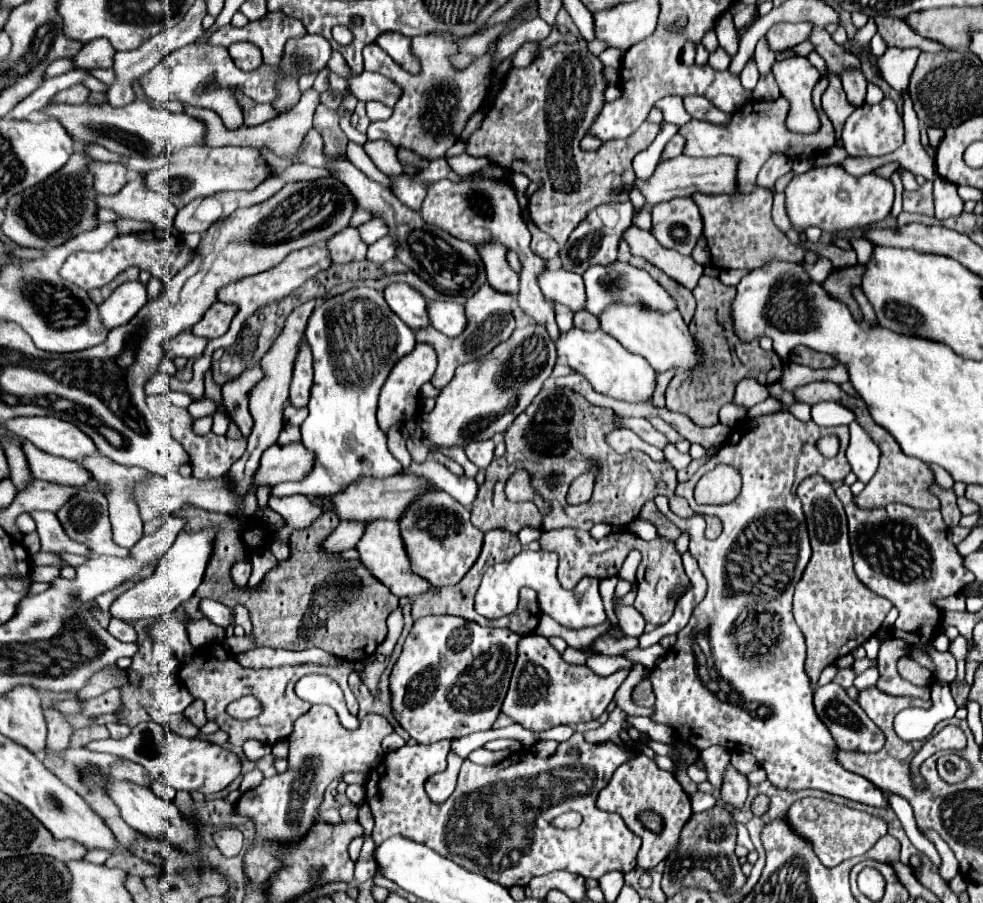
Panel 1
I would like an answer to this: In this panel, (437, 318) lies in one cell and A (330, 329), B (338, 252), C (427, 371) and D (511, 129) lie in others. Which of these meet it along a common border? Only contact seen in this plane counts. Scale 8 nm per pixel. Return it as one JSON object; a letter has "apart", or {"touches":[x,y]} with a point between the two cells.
{"A":"apart","B":"apart","C":"apart","D":"apart"}

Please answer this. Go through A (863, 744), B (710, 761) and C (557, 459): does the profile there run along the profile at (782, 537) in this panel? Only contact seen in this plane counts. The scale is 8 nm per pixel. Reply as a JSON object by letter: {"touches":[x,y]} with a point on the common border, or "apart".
{"A":{"touches":[820,720]},"B":{"touches":[717,745]},"C":{"touches":[658,495]}}

